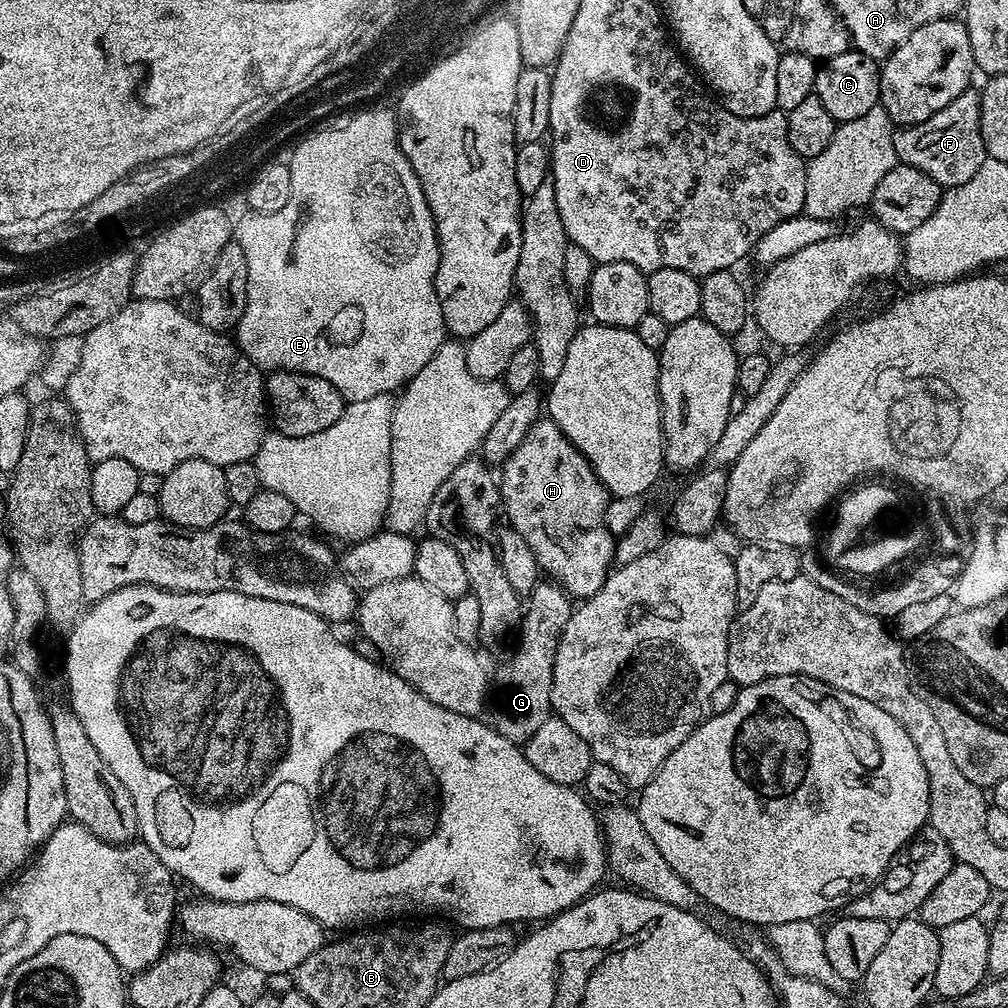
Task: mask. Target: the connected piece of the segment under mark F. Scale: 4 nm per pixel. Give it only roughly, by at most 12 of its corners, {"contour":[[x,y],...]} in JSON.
{"contour":[[980,92],[895,133],[901,164],[941,189],[986,159]]}

